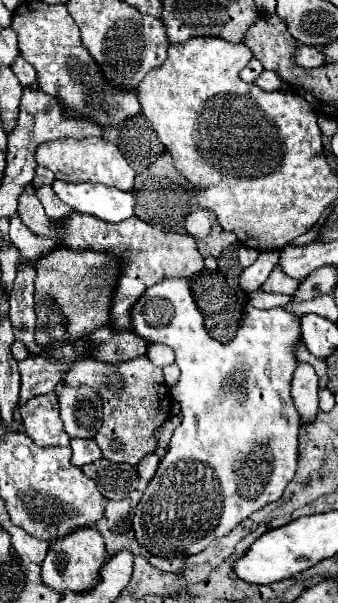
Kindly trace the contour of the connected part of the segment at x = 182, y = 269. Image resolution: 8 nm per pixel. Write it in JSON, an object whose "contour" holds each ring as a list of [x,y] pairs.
{"contour":[[[34,187],[24,189],[24,193],[20,195],[18,217],[36,235],[52,239],[56,247],[66,247],[72,251],[92,249],[92,251],[120,257],[120,277],[116,281],[116,287],[112,293],[112,307],[110,307],[110,327],[116,331],[134,331],[130,311],[148,287],[168,277],[192,279],[204,269],[204,259],[196,249],[194,237],[186,233],[170,233],[156,225],[140,221],[138,217],[130,217],[120,223],[108,223],[88,213],[72,213],[66,219],[50,221],[34,193]]]}

